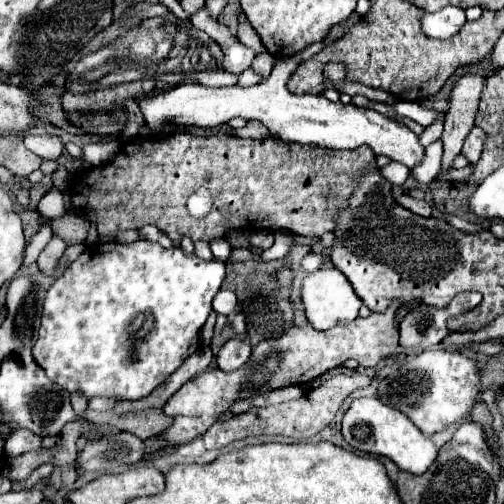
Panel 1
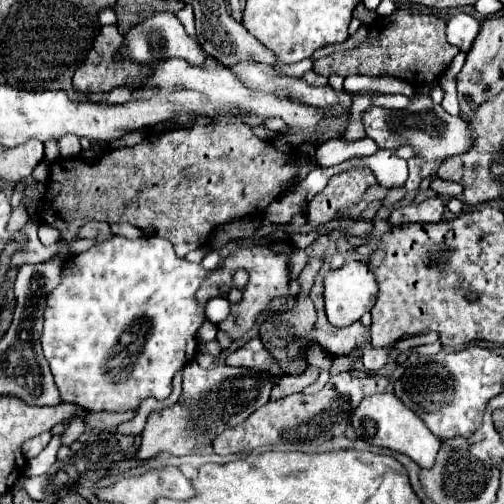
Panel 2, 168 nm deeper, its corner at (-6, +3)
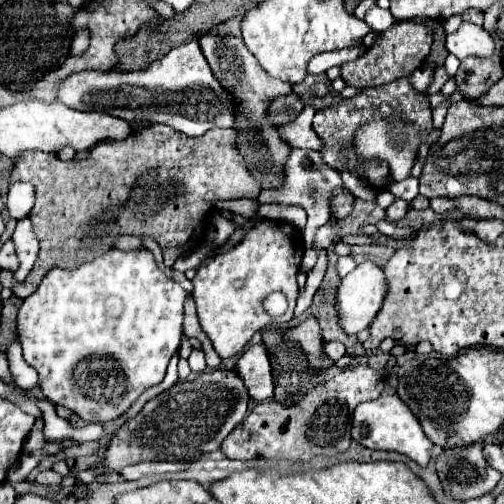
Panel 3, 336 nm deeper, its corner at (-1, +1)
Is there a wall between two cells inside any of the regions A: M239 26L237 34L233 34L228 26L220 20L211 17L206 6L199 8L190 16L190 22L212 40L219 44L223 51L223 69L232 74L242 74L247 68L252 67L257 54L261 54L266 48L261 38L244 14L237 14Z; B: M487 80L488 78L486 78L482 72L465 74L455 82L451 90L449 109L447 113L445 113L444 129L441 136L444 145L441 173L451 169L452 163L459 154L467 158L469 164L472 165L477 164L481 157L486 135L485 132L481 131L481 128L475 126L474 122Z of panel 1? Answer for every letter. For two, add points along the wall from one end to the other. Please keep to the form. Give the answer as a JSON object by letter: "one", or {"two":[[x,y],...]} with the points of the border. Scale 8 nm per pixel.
{"A":{"two":[[236,35],[246,45],[256,54]]},"B":{"two":[[474,125],[464,138],[460,153]]}}

